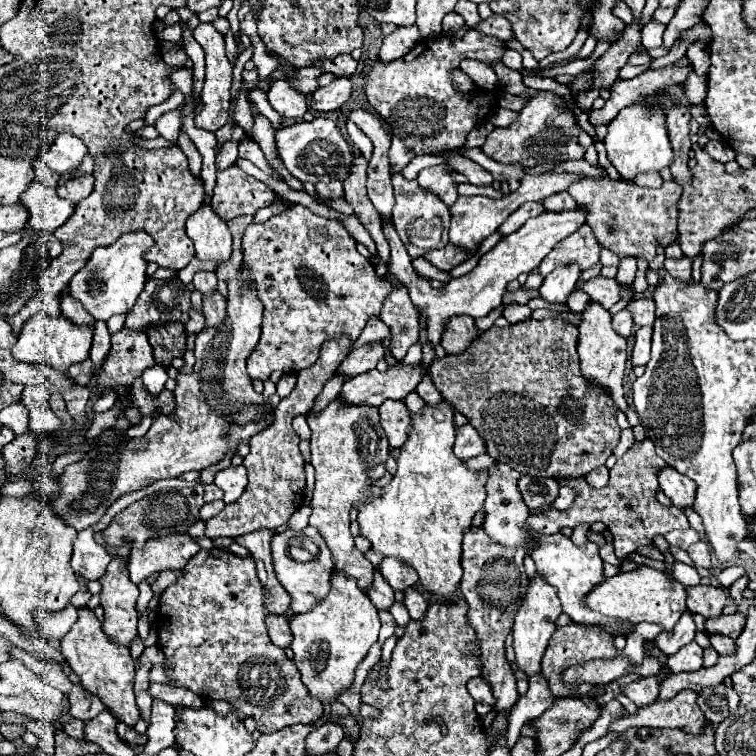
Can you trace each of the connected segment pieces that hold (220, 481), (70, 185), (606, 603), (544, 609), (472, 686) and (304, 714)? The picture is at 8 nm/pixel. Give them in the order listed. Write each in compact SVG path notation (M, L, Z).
M240 465L240 467L228 467L228 469L222 469L216 473L216 479L214 483L224 491L224 503L232 503L236 501L244 489L246 489L246 483L248 483L248 477L246 477L246 469Z
M78 175L70 181L66 181L64 185L58 187L58 195L62 199L70 199L72 203L78 203L82 199L86 199L94 189L94 175Z
M640 565L634 571L618 573L616 577L610 577L608 581L592 589L592 593L586 597L586 603L592 611L598 611L602 615L630 621L632 625L638 625L642 621L658 623L664 627L664 631L672 631L680 615L688 611L686 609L686 587L680 581L670 579L666 571L654 569L650 565Z
M538 573L534 577L530 577L528 593L516 613L516 621L514 621L514 629L512 629L516 661L518 661L520 669L524 673L528 673L528 677L532 677L540 671L540 661L544 657L544 649L548 647L548 641L550 641L552 633L556 631L556 619L560 613L562 613L562 607L560 607L556 587L548 585Z
M474 677L468 681L468 691L474 697L474 701L482 701L492 705L496 697L492 697L492 689L488 689L488 681L482 681L482 677Z
M200 549L200 553L184 565L178 581L160 595L156 625L158 645L170 663L166 673L174 679L176 687L186 687L202 699L224 699L240 713L254 717L260 733L274 733L294 723L318 721L324 715L324 707L300 681L300 671L294 661L290 661L280 647L272 645L264 625L266 615L264 593L252 557L238 557L228 549Z

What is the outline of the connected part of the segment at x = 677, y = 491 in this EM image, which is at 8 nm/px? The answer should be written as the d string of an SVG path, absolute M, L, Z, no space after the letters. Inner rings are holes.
M664 467L660 473L660 487L664 489L666 497L672 501L674 507L686 509L692 507L696 495L696 483L672 467Z

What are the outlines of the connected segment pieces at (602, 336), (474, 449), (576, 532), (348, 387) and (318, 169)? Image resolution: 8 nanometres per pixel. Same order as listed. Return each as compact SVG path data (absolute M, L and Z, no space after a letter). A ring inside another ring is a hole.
M594 301L588 303L588 307L582 311L582 321L578 325L580 329L580 339L578 339L578 355L580 355L580 369L582 375L588 381L594 381L602 387L606 387L612 395L612 399L618 403L618 407L622 411L628 409L628 403L622 397L622 377L624 377L624 369L626 369L626 339L620 337L614 329L612 329L612 315L608 309L604 309L602 305L596 305Z
M468 423L458 427L456 431L456 443L454 443L454 455L460 459L470 459L486 453L484 451L484 439L476 433L476 429Z
M580 523L580 525L574 527L570 537L574 544L578 546L585 545L588 542L587 533L589 529L590 523Z
M422 363L420 365L392 365L386 373L372 369L368 373L360 373L360 377L352 377L344 383L340 391L340 399L352 405L374 405L380 407L386 399L404 401L408 393L412 393L422 381L424 373L428 373Z
M316 117L312 121L296 123L292 127L276 129L276 147L280 159L288 173L302 183L330 183L330 181L344 181L352 167L352 149L348 141L340 135L334 121L326 117Z

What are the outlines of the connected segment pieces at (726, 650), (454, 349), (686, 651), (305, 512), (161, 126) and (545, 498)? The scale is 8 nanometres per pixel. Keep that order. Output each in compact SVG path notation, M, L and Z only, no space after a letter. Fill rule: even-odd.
M718 633L710 635L710 643L712 643L712 647L714 647L720 655L732 655L732 653L736 651L736 643L734 643L734 639L724 637L724 635L718 635Z
M458 315L448 319L440 345L448 355L458 355L470 347L470 343L478 337L476 333L478 329L474 325L474 319L468 315Z
M688 643L678 653L670 655L666 663L672 673L698 671L702 667L702 647L698 643Z
M304 505L304 507L300 507L300 509L290 517L288 525L290 525L292 529L304 529L304 527L308 525L310 515L312 515L312 507L310 507L310 505Z
M184 105L182 107L178 107L176 111L168 111L168 113L164 113L162 117L158 117L156 119L155 127L160 135L160 137L164 137L167 141L177 141L178 139L178 131L180 131L180 117L182 117L182 109L184 109Z
M522 475L518 479L518 489L526 507L530 511L536 511L536 509L546 509L552 505L560 485L556 479L534 479L530 475Z

